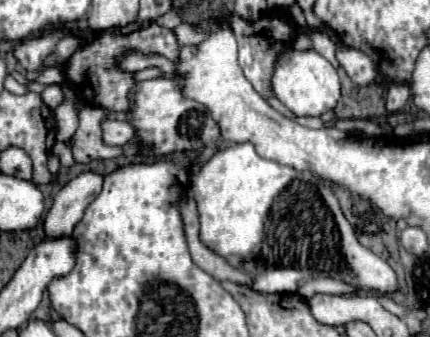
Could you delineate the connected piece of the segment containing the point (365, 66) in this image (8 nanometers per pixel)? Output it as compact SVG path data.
M338 44L336 58L338 58L340 66L348 72L348 76L352 78L352 82L356 82L360 86L370 84L374 80L376 72L378 72L376 66L374 66L374 62L366 54L362 54L360 50L354 50L354 48L342 50L340 44Z

